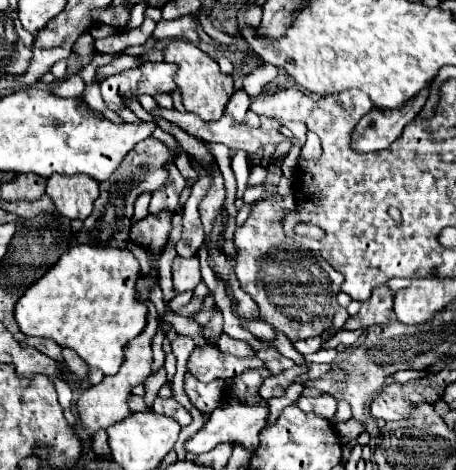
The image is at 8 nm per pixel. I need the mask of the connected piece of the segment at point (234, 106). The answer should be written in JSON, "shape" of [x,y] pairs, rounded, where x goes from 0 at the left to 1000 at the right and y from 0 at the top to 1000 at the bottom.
{"shape":[[[524,191],[524,196],[515,196],[511,209],[502,213],[493,243],[511,247],[515,255],[533,255],[533,251],[537,251],[537,238],[546,234],[546,217],[550,217],[550,209],[537,200],[537,191]]]}

